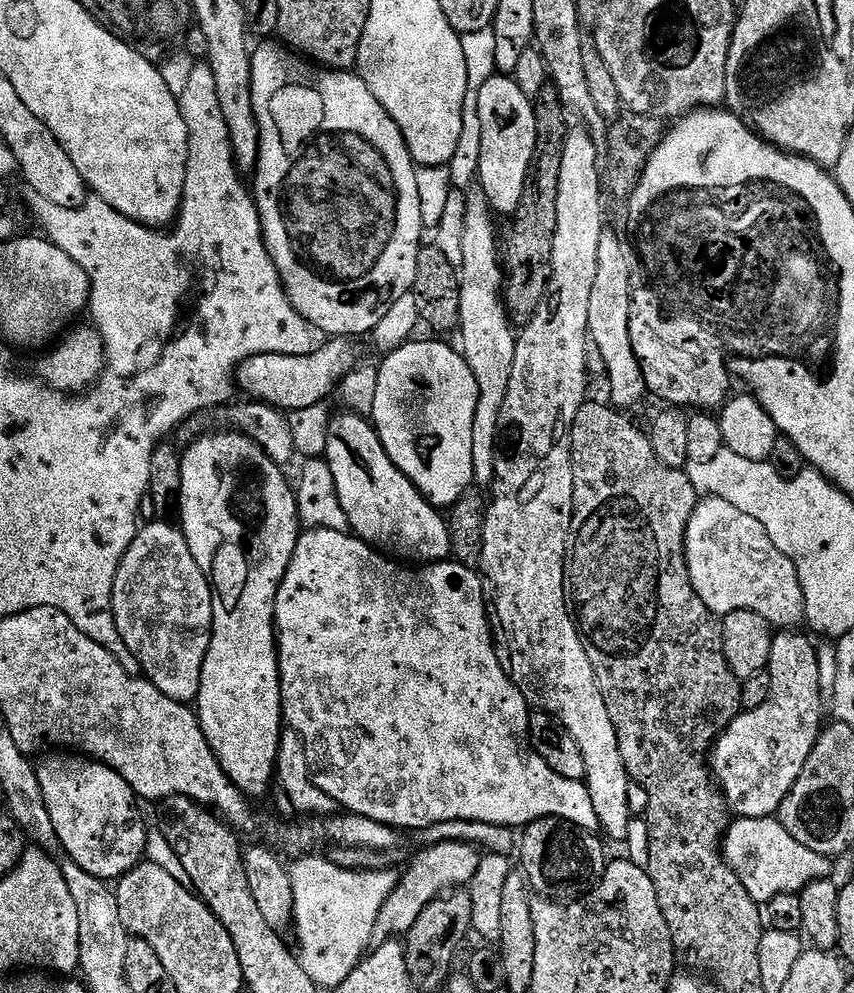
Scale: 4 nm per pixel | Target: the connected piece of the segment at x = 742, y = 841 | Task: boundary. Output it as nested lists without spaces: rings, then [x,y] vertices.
[[[771,816],[733,819],[724,833],[722,855],[724,863],[730,865],[732,872],[740,879],[746,894],[750,894],[750,898],[761,906],[778,894],[798,894],[810,882],[833,875],[833,861],[829,857],[790,838],[787,830],[780,825],[779,819]]]

